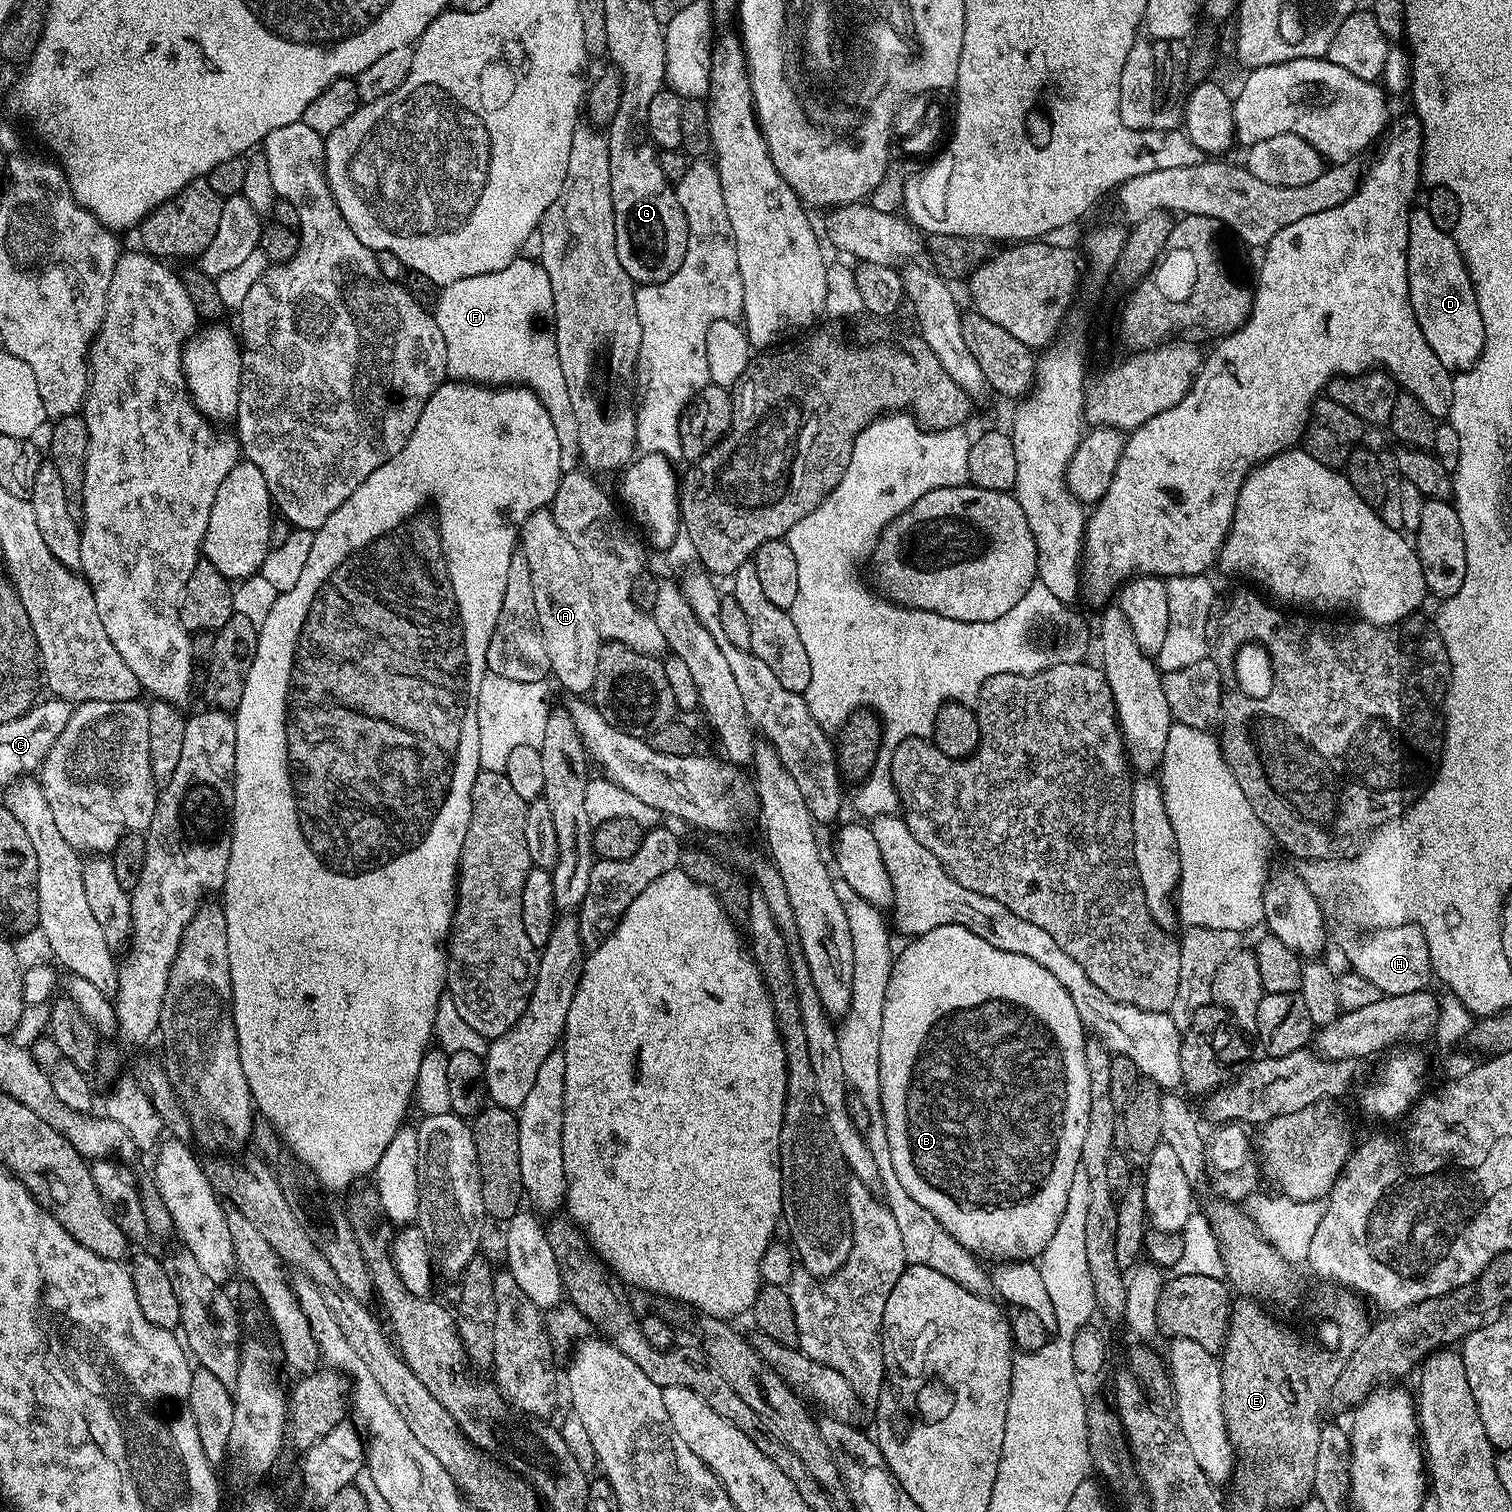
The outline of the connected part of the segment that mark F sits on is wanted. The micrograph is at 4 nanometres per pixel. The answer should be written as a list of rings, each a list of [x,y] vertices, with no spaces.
[[[514,259],[510,262],[510,266],[502,270],[494,270],[490,274],[458,278],[458,282],[450,282],[440,288],[440,297],[436,300],[434,315],[438,322],[438,330],[442,330],[442,338],[446,338],[448,376],[469,384],[523,386],[532,389],[546,406],[550,414],[550,422],[554,422],[554,430],[558,430],[561,473],[574,472],[581,463],[577,419],[574,418],[569,389],[558,360],[558,346],[555,344],[553,332],[554,297],[543,266],[535,259],[524,259]]]

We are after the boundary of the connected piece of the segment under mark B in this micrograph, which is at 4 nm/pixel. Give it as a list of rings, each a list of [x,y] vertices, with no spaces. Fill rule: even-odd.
[[[953,924],[938,926],[926,934],[915,937],[909,944],[912,945],[904,953],[899,953],[895,957],[895,964],[892,965],[892,973],[889,978],[889,986],[886,989],[885,1005],[882,1013],[881,1046],[878,1049],[881,1063],[882,1114],[886,1122],[886,1135],[890,1138],[890,1158],[894,1161],[894,1171],[898,1173],[898,1182],[902,1182],[902,1187],[910,1194],[910,1198],[914,1198],[914,1202],[918,1202],[918,1206],[930,1210],[930,1214],[934,1214],[934,1218],[938,1218],[938,1222],[942,1222],[946,1234],[950,1234],[950,1238],[958,1241],[968,1252],[980,1258],[983,1258],[983,1256],[997,1256],[995,1259],[1000,1262],[1035,1261],[1042,1256],[1047,1243],[1054,1236],[1054,1230],[1057,1229],[1063,1210],[1066,1209],[1071,1179],[1074,1178],[1076,1170],[1082,1164],[1082,1144],[1086,1137],[1091,1106],[1090,1074],[1086,1070],[1086,1050],[1084,1049],[1085,1026],[1078,1018],[1078,1010],[1074,1010],[1074,1002],[1070,1002],[1070,994],[1066,994],[1062,982],[1058,982],[1058,978],[1054,978],[1054,974],[1050,974],[1050,970],[1038,966],[1038,962],[1034,962],[1034,958],[1026,958],[1022,954],[1010,954],[1006,950],[998,950],[998,946],[990,946],[990,942],[986,942],[986,938],[978,938],[978,934],[966,930],[966,926],[954,926]]]

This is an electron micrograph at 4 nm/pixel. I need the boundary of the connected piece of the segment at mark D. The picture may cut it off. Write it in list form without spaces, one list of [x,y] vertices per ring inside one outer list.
[[[1424,206],[1413,207],[1408,223],[1408,289],[1418,326],[1422,326],[1422,334],[1430,342],[1430,350],[1438,354],[1438,362],[1453,374],[1470,371],[1484,349],[1484,327],[1476,290],[1455,235],[1434,226],[1434,218],[1430,218]]]

